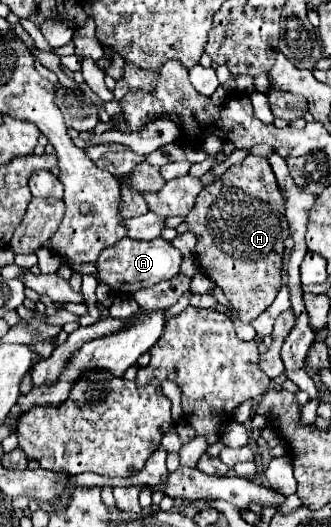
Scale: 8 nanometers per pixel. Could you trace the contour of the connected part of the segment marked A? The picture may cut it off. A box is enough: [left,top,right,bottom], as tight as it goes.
[95,238,183,294]

